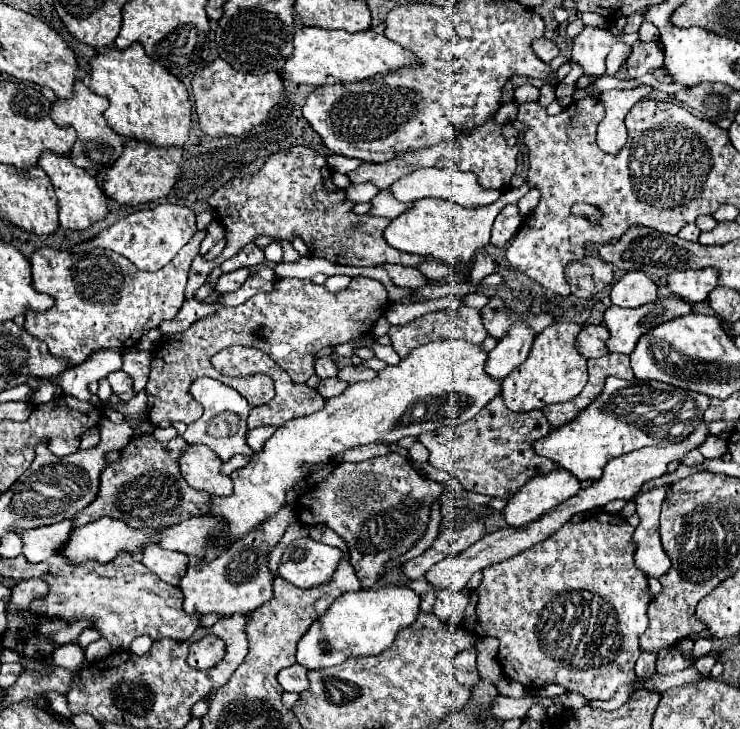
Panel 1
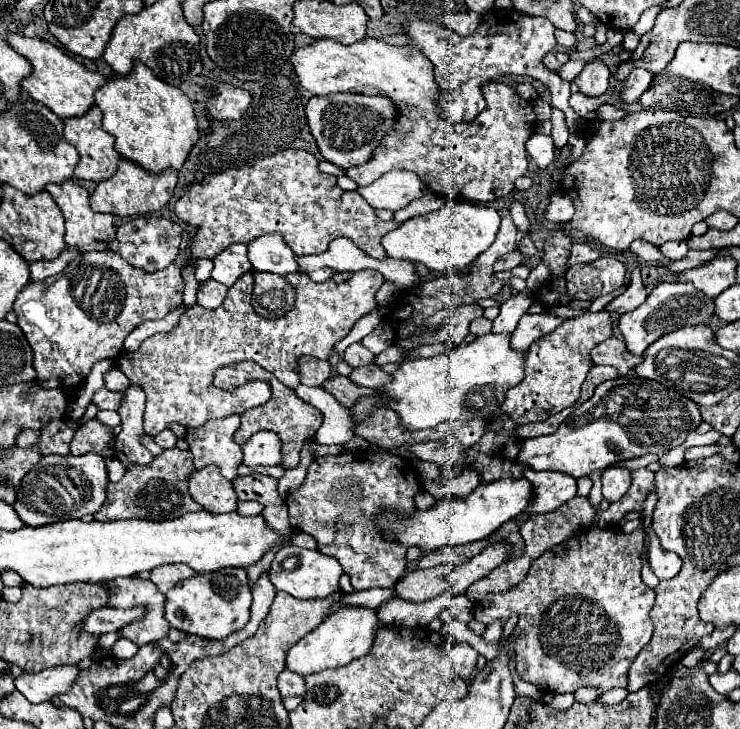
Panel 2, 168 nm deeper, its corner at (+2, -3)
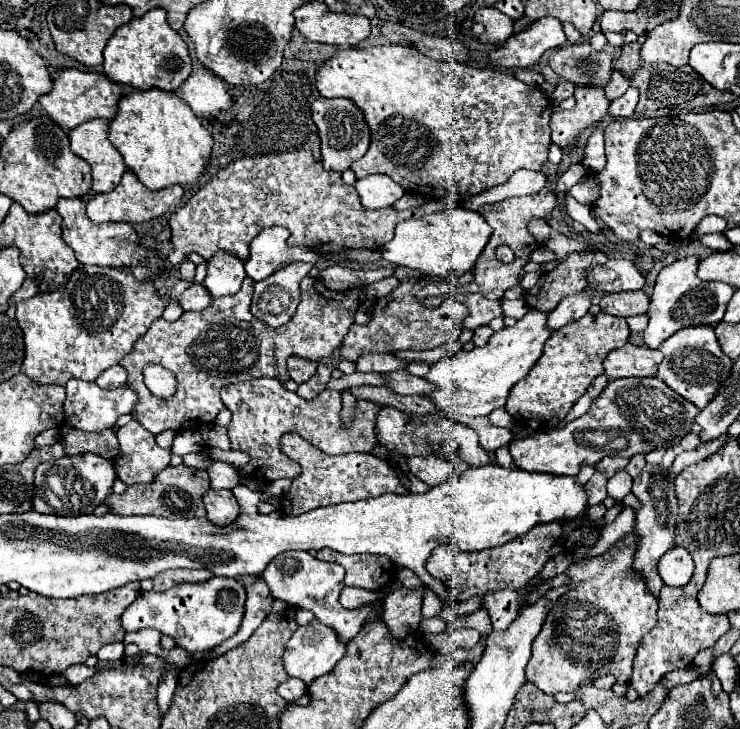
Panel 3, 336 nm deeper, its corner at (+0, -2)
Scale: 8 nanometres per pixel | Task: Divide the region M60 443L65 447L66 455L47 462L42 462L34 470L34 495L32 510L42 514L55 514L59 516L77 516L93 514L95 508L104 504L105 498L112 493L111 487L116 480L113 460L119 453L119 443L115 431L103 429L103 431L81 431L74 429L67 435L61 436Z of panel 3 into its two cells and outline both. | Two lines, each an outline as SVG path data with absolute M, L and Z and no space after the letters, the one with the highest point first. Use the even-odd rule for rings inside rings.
M73 428L67 435L61 436L60 443L69 456L91 453L114 460L119 453L119 443L113 428L94 432Z
M91 453L64 455L42 462L34 470L32 510L59 516L93 514L95 508L104 504L107 495L112 493L111 487L117 477L113 464L113 460Z

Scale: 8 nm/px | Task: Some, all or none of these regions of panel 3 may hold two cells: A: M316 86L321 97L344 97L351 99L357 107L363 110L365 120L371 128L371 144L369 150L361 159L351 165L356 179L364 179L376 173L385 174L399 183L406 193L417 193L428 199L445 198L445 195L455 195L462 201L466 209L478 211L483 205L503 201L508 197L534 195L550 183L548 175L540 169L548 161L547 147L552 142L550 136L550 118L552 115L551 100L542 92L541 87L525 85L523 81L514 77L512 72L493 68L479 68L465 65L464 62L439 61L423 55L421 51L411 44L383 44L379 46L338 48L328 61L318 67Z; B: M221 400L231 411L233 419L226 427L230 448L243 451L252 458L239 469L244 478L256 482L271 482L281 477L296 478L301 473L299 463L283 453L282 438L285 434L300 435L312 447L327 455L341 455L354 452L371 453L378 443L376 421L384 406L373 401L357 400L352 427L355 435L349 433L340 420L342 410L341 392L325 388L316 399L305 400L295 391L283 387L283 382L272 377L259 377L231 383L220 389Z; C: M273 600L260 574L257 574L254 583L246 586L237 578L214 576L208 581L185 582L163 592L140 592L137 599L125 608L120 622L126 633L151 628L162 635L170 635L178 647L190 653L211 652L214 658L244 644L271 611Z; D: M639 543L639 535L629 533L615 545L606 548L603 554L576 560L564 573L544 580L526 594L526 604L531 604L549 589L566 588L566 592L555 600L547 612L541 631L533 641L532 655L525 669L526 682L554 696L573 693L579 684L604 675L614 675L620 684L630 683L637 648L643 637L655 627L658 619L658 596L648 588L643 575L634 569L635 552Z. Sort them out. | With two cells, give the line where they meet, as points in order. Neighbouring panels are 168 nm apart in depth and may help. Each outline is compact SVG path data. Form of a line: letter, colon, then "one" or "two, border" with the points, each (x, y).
A: two, border (540, 170), (519, 168), (504, 182), (473, 194), (462, 202)
B: one
C: two, border (246, 586), (244, 612), (236, 633), (210, 651)
D: one

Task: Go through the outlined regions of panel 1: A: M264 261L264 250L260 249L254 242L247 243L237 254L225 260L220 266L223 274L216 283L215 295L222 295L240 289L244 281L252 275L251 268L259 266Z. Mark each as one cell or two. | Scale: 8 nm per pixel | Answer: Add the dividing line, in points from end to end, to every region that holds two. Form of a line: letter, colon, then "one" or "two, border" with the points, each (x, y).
A: two, border (250, 268), (236, 268), (223, 274)

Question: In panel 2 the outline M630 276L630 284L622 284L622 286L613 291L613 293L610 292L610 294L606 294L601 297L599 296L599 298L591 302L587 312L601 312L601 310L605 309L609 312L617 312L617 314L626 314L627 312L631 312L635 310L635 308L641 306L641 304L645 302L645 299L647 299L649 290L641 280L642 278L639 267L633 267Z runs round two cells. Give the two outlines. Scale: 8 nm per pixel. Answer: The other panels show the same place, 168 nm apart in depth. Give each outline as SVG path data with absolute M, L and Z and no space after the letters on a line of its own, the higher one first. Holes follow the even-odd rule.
M633 267L630 274L631 280L629 287L625 290L621 296L614 298L612 302L609 302L604 308L609 312L617 312L617 314L626 314L638 308L645 302L649 290L645 287L641 280L639 267Z
M622 284L620 288L617 288L617 290L610 292L610 294L606 294L603 296L599 296L599 298L595 299L594 301L591 302L591 305L588 307L587 312L601 312L601 310L604 310L605 306L614 300L614 298L617 298L617 296L621 296L622 293L627 290L629 287L629 284Z

